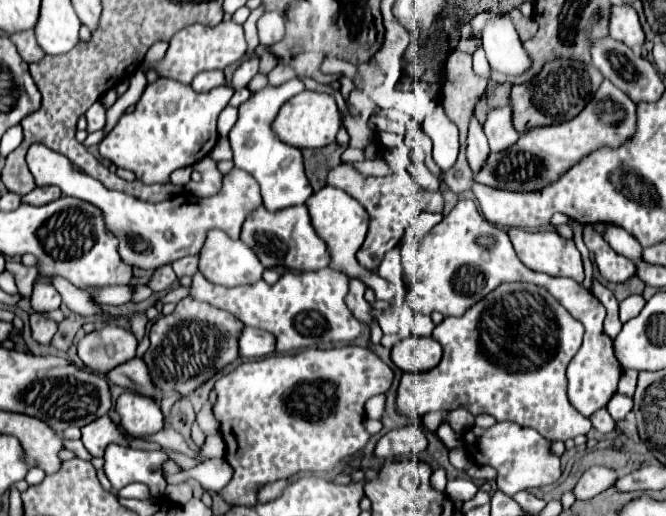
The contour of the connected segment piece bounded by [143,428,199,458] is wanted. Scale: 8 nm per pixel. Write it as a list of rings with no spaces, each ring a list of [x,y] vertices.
[[[164,428],[157,432],[157,434],[144,437],[143,439],[150,442],[160,443],[162,449],[181,452],[192,458],[199,454],[197,450],[190,449],[181,434],[173,429]]]

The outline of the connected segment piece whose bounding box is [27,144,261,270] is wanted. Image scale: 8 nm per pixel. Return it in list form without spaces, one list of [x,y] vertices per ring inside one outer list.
[[[33,144],[29,148],[27,164],[37,186],[59,186],[65,196],[87,200],[99,206],[105,214],[107,228],[119,238],[121,258],[129,266],[137,266],[143,270],[155,270],[179,258],[197,254],[205,242],[207,230],[219,228],[223,232],[229,232],[229,236],[239,238],[243,220],[253,208],[261,204],[259,186],[255,184],[253,176],[239,168],[233,168],[229,174],[223,174],[221,190],[213,196],[197,198],[191,192],[181,192],[173,196],[173,200],[151,204],[117,190],[109,190],[95,178],[75,172],[65,156],[49,150],[43,144]]]

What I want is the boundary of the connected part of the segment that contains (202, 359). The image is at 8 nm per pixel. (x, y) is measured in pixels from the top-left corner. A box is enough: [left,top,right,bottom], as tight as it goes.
[143,298,241,396]

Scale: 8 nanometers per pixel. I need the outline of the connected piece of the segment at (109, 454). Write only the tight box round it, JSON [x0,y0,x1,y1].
[105,444,169,498]

